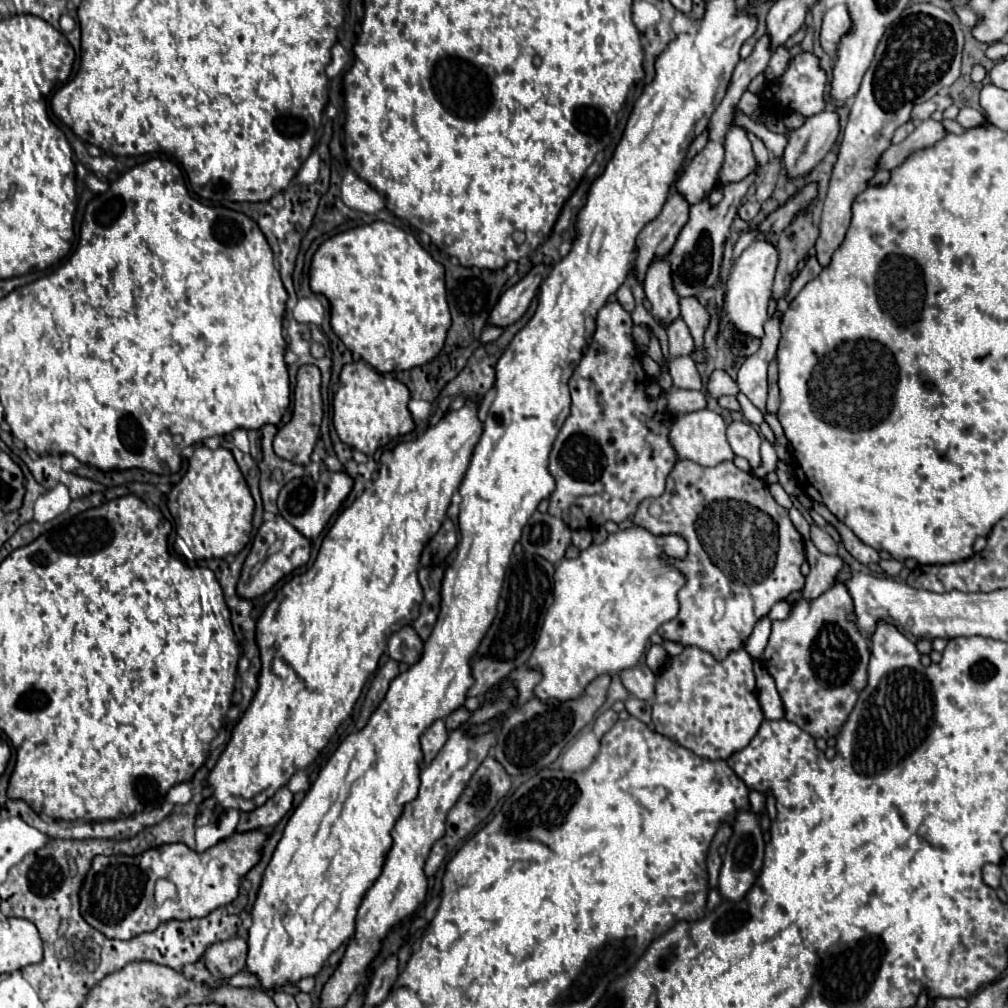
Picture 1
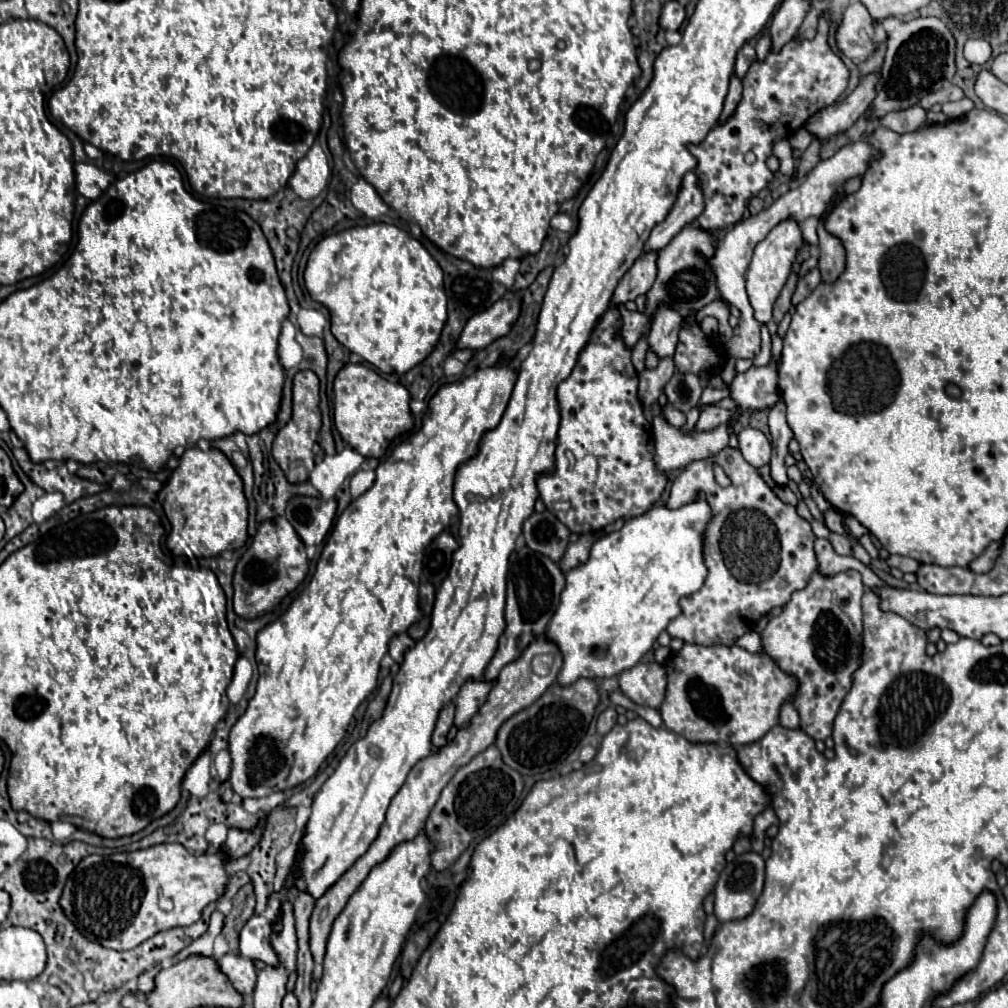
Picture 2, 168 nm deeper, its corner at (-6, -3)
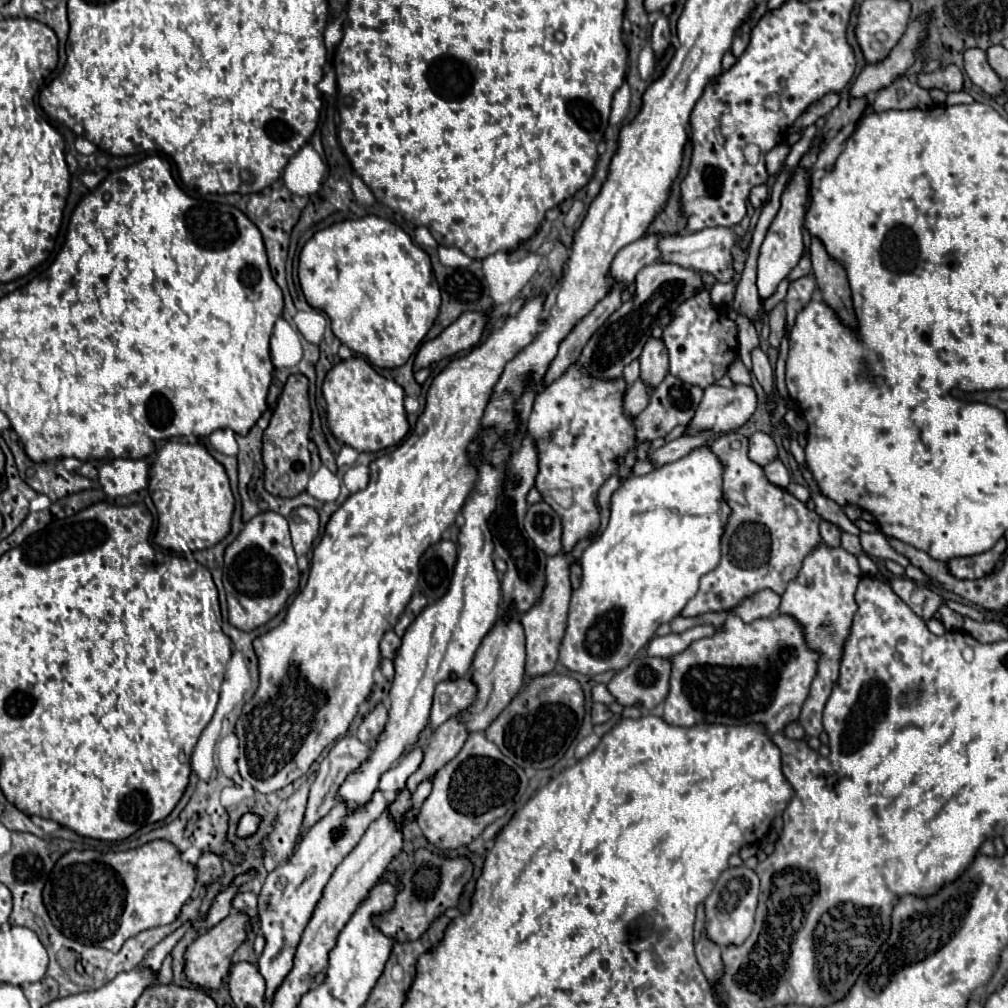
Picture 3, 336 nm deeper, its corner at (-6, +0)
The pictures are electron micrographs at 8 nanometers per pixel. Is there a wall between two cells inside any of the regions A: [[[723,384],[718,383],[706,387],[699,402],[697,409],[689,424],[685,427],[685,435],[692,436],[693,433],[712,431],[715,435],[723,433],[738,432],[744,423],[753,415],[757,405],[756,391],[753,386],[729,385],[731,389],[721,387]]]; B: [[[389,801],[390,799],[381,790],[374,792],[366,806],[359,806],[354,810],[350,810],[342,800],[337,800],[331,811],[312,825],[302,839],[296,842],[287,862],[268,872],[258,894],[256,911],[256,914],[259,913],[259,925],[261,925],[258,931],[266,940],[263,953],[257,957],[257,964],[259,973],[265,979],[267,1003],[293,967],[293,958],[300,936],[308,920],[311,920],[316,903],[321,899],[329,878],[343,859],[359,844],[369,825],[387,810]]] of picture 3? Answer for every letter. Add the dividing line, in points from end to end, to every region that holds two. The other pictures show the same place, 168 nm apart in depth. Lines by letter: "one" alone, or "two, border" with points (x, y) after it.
A: one
B: one

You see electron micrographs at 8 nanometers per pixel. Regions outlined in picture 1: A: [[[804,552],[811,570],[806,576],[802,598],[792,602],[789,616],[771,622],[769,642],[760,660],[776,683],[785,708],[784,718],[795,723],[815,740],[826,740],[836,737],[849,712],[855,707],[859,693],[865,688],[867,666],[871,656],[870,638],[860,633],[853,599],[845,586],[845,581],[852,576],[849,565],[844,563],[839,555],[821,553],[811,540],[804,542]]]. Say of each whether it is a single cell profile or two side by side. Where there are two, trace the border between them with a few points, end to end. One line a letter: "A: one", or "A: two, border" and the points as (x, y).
A: two, border (844, 563), (835, 575), (832, 584), (826, 590), (814, 598), (802, 598)

